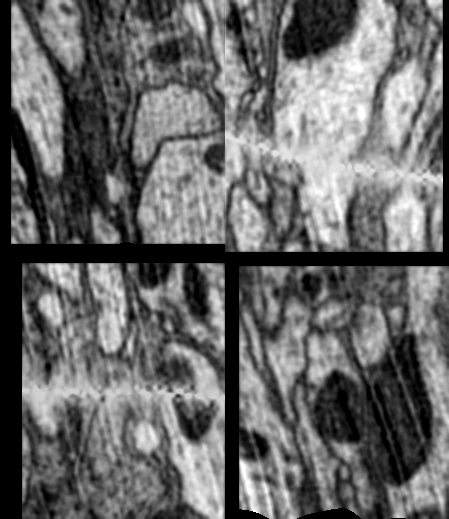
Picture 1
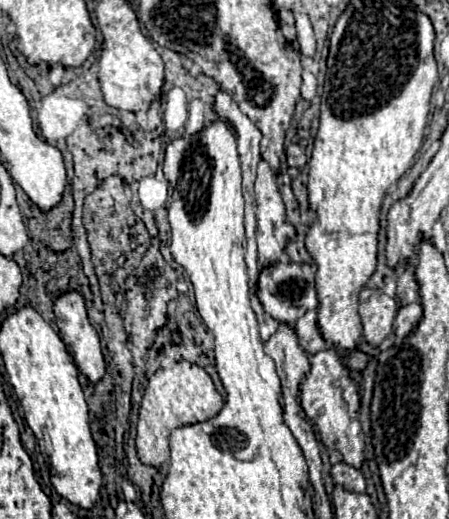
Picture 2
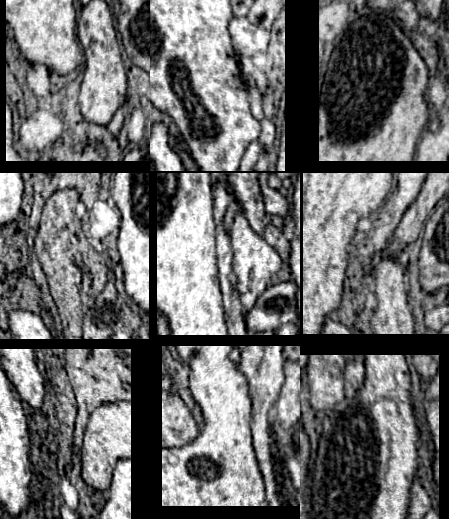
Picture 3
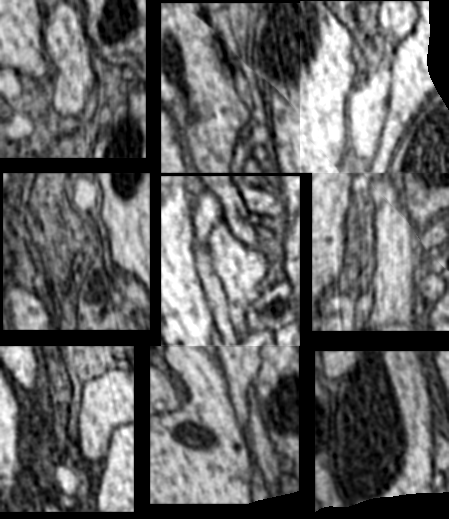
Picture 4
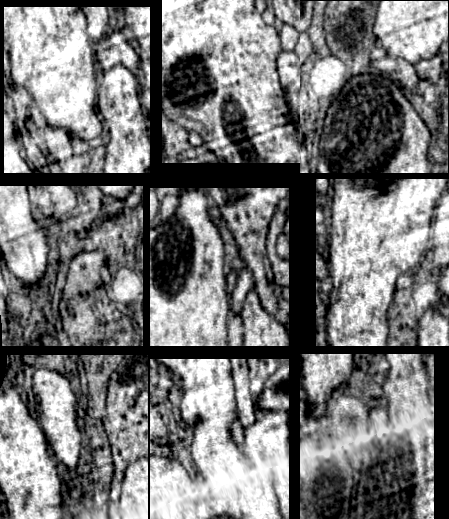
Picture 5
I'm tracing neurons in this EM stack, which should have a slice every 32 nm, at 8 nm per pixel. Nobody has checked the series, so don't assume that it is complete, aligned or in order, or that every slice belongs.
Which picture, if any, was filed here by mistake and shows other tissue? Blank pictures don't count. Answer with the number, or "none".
none

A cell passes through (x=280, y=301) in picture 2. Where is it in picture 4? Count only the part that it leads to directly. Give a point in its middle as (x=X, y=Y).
(x=275, y=310)

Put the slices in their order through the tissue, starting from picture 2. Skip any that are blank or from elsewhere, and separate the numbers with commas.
2, 3, 5, 4, 1

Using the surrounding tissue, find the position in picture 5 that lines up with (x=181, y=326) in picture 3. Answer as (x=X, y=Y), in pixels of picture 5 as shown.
(x=190, y=390)

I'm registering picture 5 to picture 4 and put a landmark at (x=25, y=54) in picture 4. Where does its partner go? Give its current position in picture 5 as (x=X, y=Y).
(x=77, y=110)

